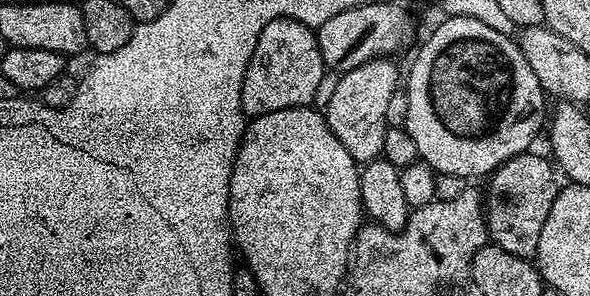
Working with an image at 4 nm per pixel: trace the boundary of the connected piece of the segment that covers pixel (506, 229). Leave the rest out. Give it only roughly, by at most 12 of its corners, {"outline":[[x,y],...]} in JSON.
{"outline":[[548,158],[508,159],[483,191],[492,246],[536,256],[559,190]]}

